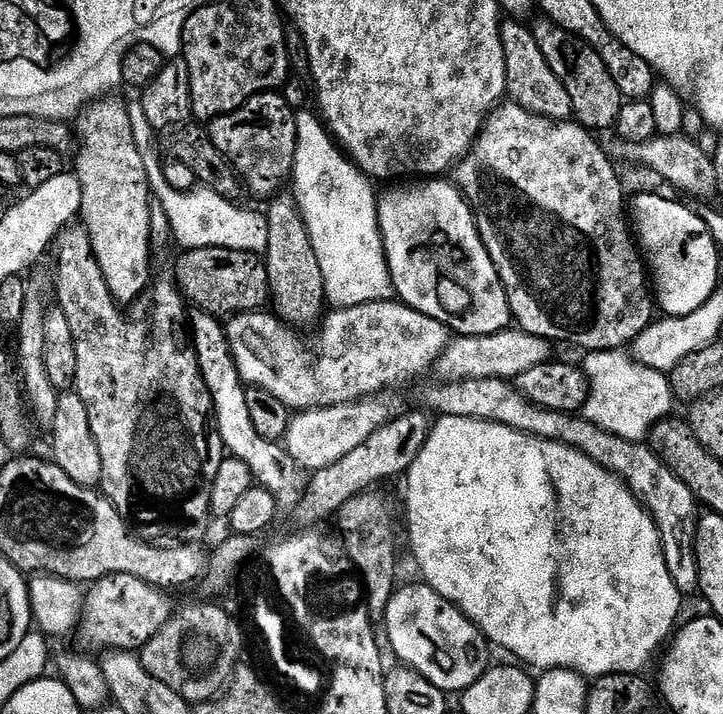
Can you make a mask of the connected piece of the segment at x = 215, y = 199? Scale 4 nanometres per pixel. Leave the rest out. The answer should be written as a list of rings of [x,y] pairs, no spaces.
[[[141,147],[142,162],[146,166],[148,186],[155,203],[164,211],[176,240],[181,249],[194,248],[229,248],[230,250],[246,250],[257,254],[267,253],[268,250],[268,218],[267,215],[247,212],[239,208],[239,203],[227,200],[218,195],[212,188],[195,186],[189,192],[175,188],[164,177],[164,168],[160,165],[160,156],[152,148]]]

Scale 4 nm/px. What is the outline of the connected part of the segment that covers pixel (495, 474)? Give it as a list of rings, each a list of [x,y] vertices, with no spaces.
[[[441,415],[439,419],[433,423],[432,432],[426,438],[426,446],[418,450],[418,458],[414,458],[406,473],[408,540],[412,543],[416,564],[424,575],[421,576],[423,583],[446,598],[455,608],[459,608],[465,618],[480,629],[489,645],[496,647],[497,644],[498,647],[505,648],[510,655],[521,660],[517,660],[521,665],[529,669],[569,668],[585,678],[639,673],[639,668],[646,667],[648,659],[659,650],[660,643],[662,648],[665,641],[673,635],[677,627],[676,619],[680,616],[680,600],[682,601],[678,586],[674,586],[674,578],[670,578],[670,570],[666,566],[660,545],[660,535],[648,509],[636,499],[635,494],[616,473],[607,472],[601,464],[569,444],[544,440],[541,436],[531,436],[489,420],[445,415]]]

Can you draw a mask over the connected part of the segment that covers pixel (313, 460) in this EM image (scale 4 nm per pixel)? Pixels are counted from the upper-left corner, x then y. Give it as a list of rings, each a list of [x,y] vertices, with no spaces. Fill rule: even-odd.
[[[373,394],[363,400],[352,400],[349,404],[339,404],[329,408],[309,408],[295,413],[288,421],[288,429],[282,444],[294,460],[305,470],[328,468],[338,458],[346,458],[350,450],[358,450],[374,430],[388,423],[388,404],[379,395]]]

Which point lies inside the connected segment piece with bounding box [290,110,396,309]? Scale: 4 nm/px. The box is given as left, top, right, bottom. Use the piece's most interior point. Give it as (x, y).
(340, 208)

